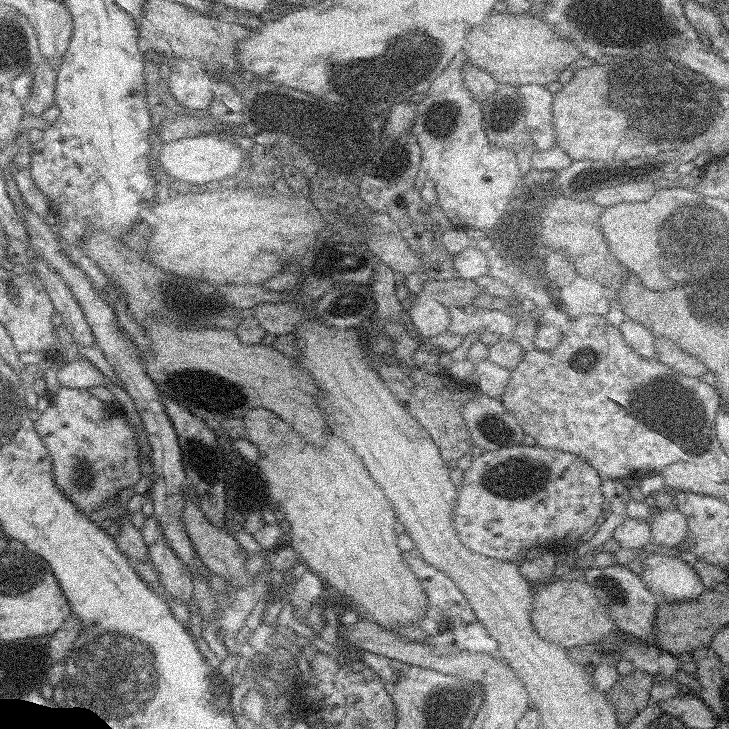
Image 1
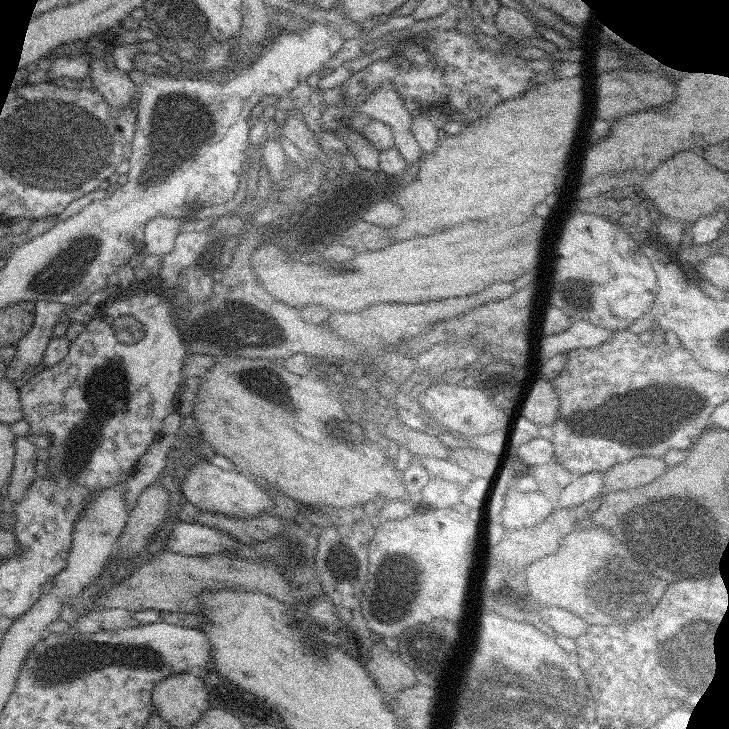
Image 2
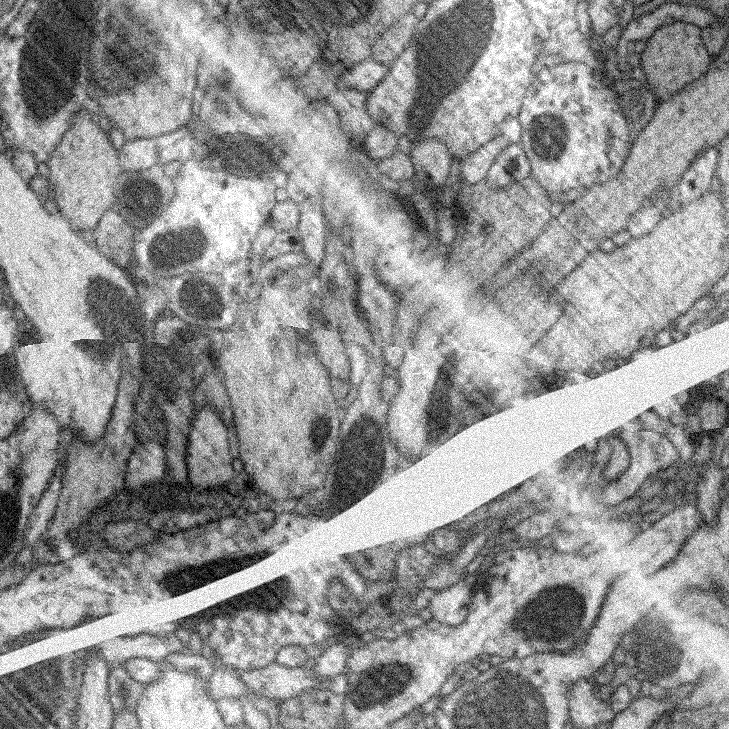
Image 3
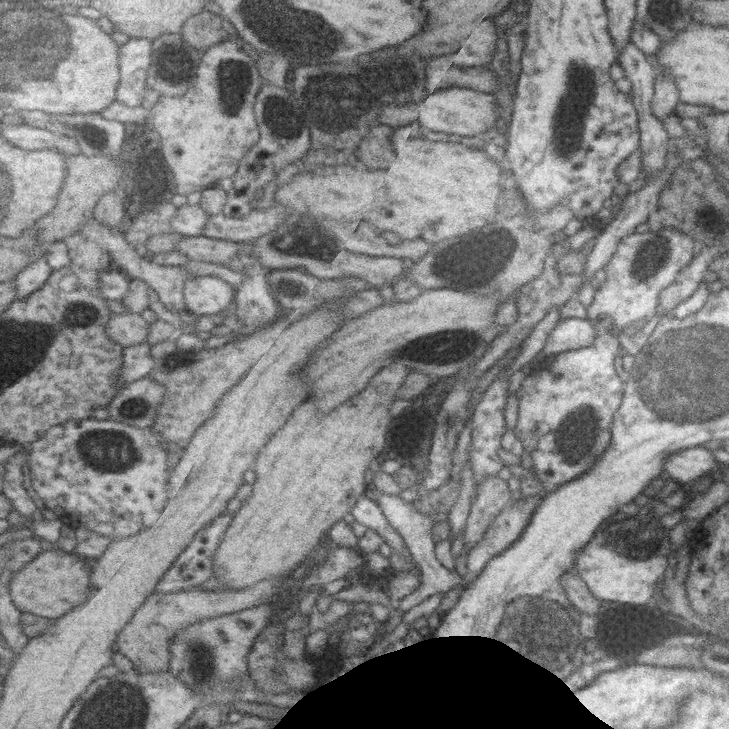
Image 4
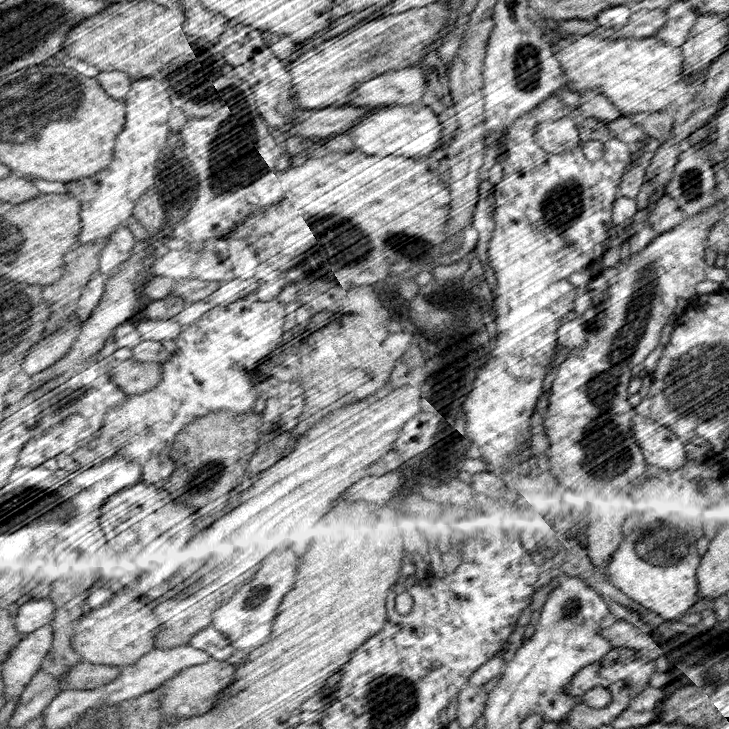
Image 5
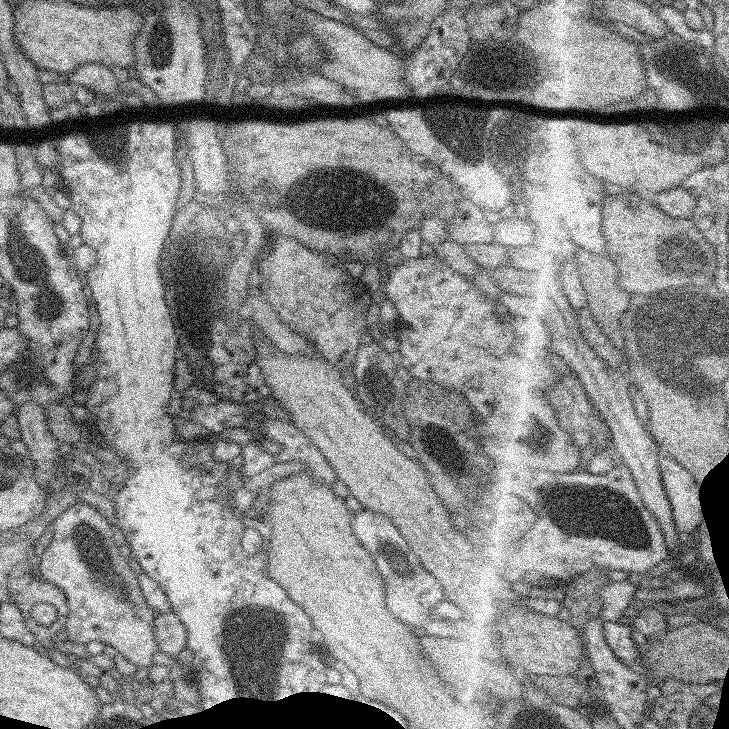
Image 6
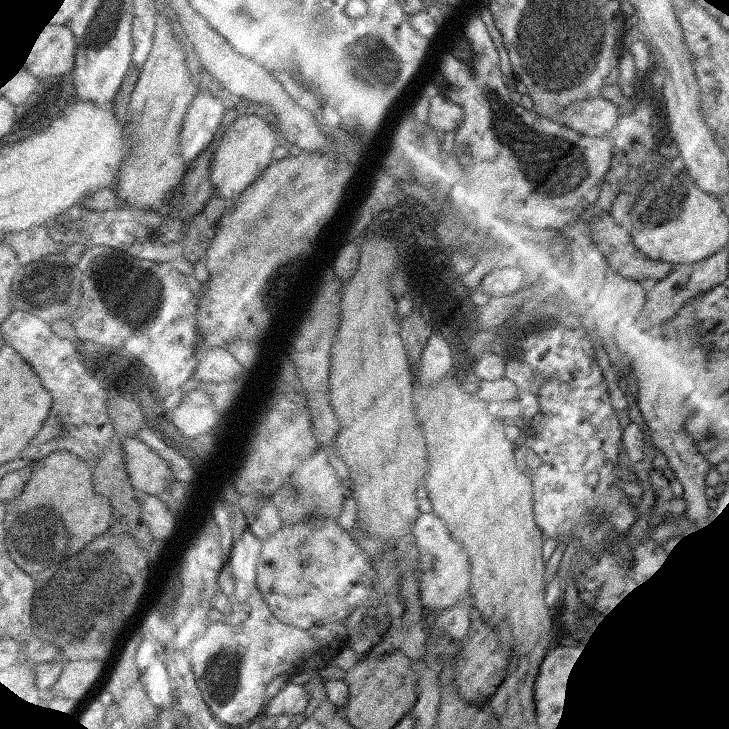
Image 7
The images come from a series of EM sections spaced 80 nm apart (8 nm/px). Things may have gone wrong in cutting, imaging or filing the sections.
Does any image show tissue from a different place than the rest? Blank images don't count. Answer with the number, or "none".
none

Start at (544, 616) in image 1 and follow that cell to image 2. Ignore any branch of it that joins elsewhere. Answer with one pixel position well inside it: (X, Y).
(684, 186)

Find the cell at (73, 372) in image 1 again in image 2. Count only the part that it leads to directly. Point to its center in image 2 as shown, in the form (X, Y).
(160, 235)

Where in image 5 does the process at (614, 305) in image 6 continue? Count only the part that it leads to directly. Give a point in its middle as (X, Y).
(83, 264)

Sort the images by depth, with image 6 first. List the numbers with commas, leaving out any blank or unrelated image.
6, 5, 7, 2, 3, 4, 1

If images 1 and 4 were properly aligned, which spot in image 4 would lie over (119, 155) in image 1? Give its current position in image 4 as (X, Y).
(550, 115)

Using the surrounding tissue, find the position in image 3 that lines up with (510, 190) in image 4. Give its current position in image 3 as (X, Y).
(293, 515)

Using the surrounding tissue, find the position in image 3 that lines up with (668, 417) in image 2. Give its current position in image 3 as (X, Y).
(456, 28)

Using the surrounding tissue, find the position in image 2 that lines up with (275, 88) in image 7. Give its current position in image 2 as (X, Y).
(156, 480)

